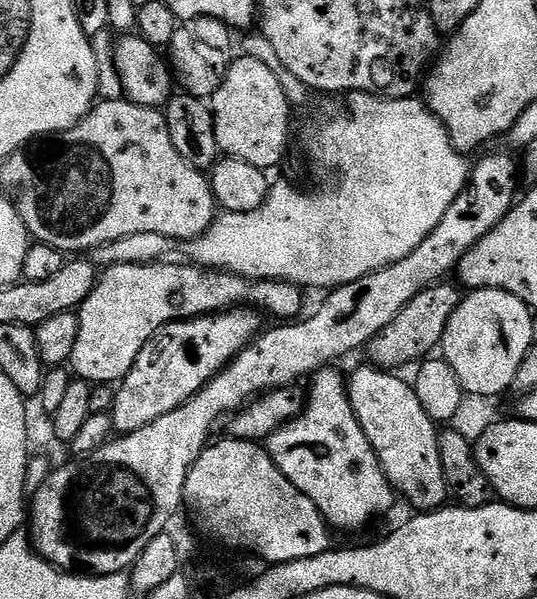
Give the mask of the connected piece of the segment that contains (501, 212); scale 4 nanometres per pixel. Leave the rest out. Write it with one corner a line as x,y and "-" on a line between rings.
484,154
480,155
482,158
477,163
472,163
469,180
455,204
447,208
441,223
425,237
419,248
415,248
415,252
393,266
385,266
374,274
328,291
326,298
329,299
318,308
314,318
306,317
292,324
274,325
277,326
274,330
266,329
192,400
175,408
175,412
167,412
167,416
159,416
159,420
135,432
114,437
103,448
73,460
77,462
69,462
66,466
58,465
53,469
44,484
36,487
34,494
37,495
34,498
32,495
31,498
31,541
37,553
59,570
86,576
120,574
132,568
139,560
143,548
147,548
147,544
151,544
155,536
166,533
170,529
169,521
176,516
177,509
182,509
189,469
206,446
210,445
209,433
216,428
217,421
224,414
236,415
242,406
252,402
258,394
292,387
300,383
297,382
300,378
308,379
317,371
336,363
333,362
336,358
341,358
360,346
368,347
373,337
383,332
383,328
387,328
387,324
391,324
391,320
395,320
395,316
399,316
399,312
403,312
403,308
407,308
407,304
411,304
411,300
415,300
419,292
448,279
445,277
456,271
465,253
475,248
475,244
479,244
479,240
483,240
487,232
495,229
508,216
519,198
518,159
516,162
509,154

